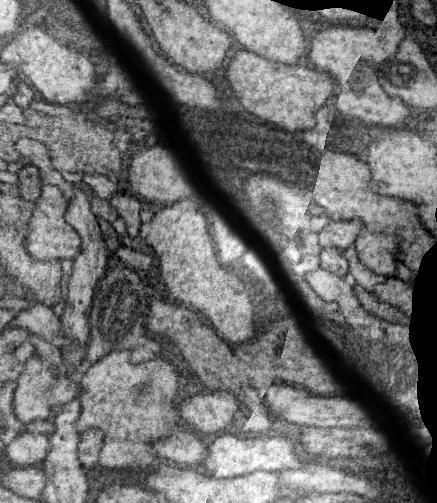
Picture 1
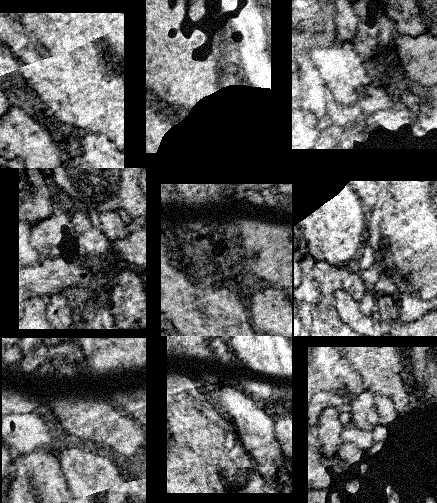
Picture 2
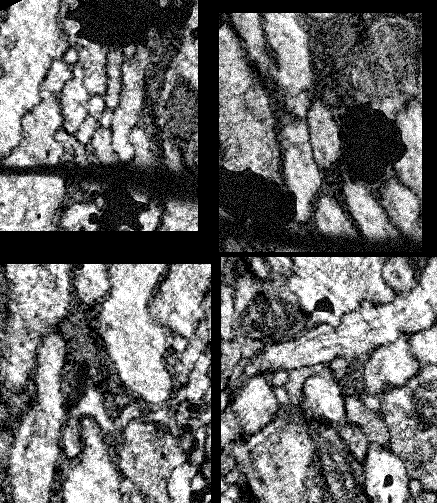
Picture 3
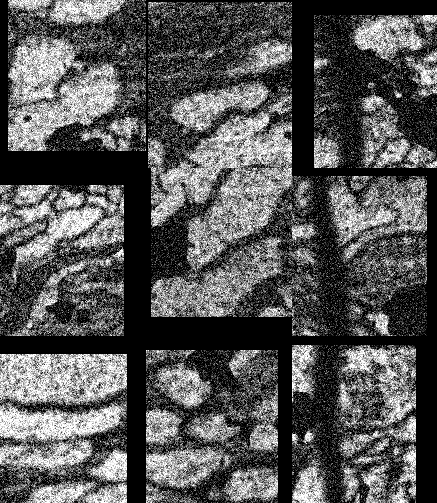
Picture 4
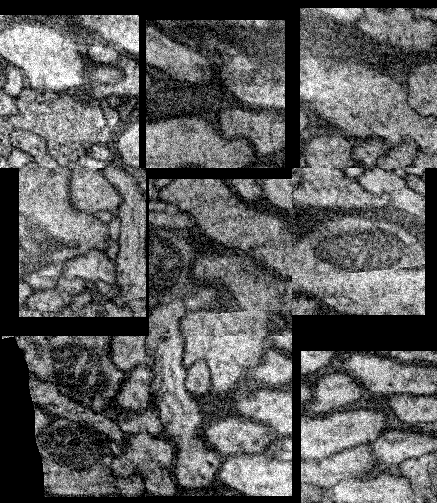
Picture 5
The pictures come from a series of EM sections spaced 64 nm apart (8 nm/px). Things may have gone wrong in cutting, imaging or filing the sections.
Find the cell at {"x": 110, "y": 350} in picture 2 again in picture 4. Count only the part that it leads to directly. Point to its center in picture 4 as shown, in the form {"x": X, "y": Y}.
{"x": 269, "y": 387}

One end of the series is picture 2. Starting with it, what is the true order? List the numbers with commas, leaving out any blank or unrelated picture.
2, 3, 5, 1, 4

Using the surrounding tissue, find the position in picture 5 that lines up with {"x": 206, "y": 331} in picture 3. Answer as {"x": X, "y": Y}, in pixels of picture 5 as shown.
{"x": 167, "y": 207}

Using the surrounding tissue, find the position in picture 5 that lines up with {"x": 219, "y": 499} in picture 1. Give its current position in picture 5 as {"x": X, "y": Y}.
{"x": 330, "y": 481}

